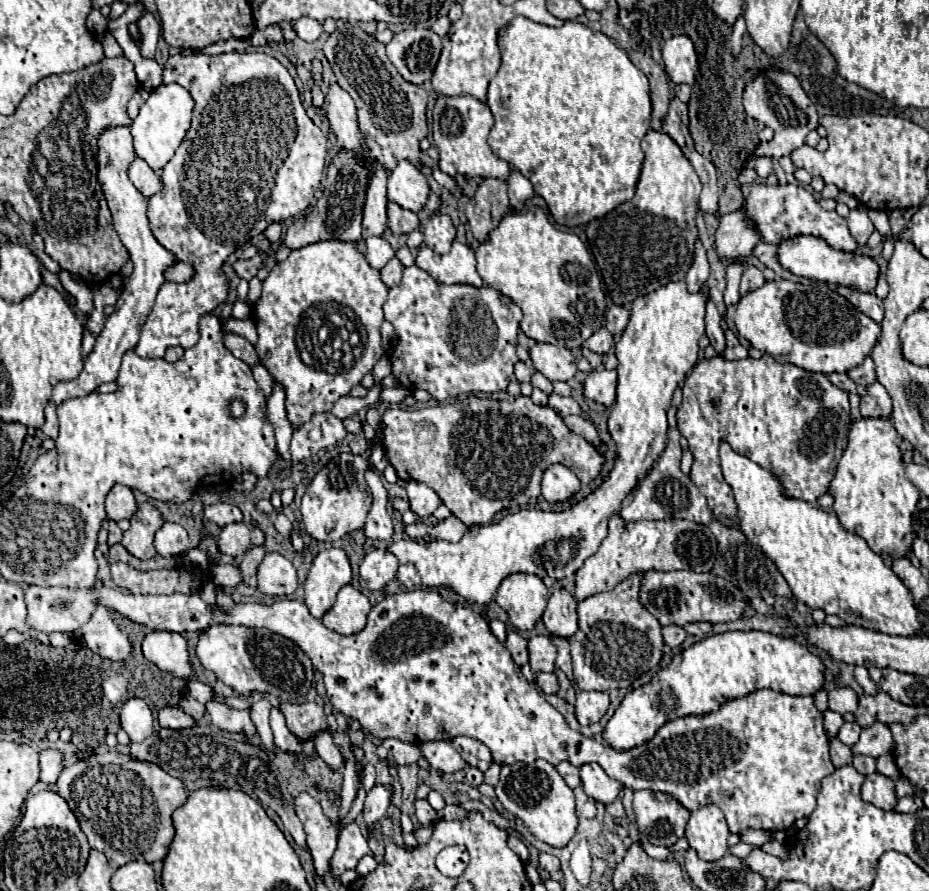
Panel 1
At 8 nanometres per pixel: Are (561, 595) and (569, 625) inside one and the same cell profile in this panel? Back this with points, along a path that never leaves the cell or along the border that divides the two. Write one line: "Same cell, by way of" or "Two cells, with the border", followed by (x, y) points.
Same cell, by way of (560, 618)

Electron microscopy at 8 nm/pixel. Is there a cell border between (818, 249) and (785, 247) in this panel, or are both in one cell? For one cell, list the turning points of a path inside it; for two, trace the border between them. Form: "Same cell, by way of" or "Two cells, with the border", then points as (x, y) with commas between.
Same cell, by way of (801, 252)

